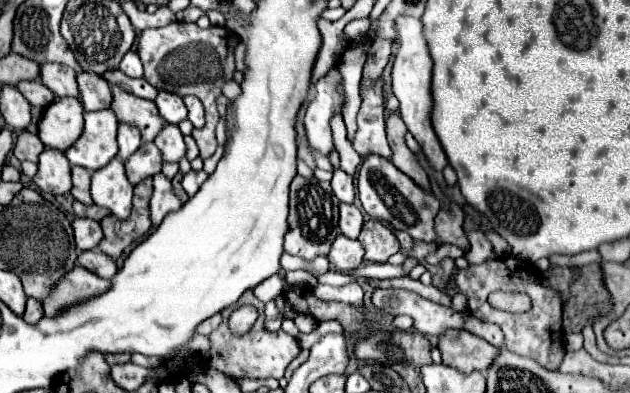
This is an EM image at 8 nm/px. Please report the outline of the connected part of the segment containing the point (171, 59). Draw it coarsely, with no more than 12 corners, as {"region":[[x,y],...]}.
{"region":[[174,21],[144,29],[136,51],[158,91],[194,95],[216,151],[216,99],[232,79],[240,37]]}

